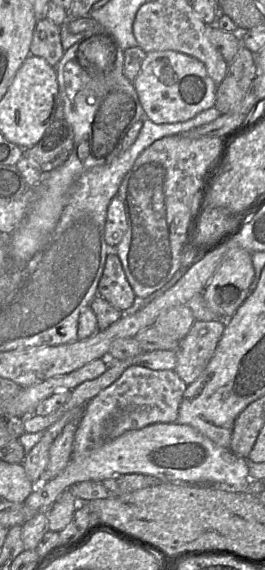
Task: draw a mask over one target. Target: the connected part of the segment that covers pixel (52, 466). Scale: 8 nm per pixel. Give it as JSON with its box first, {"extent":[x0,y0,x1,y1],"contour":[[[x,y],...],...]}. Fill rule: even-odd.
{"extent":[46,420,77,478],"contour":[[[71,420],[54,439],[49,450],[49,462],[46,467],[48,478],[55,477],[68,465],[73,453],[73,441],[77,427],[77,420]]]}

